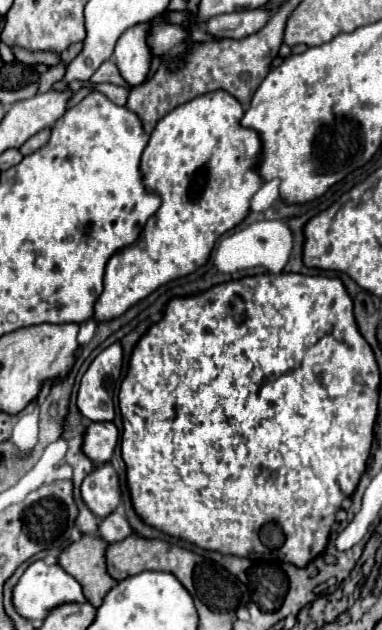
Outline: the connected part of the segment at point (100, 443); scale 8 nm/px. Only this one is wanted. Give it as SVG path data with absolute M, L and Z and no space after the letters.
M108 421L108 423L90 423L84 443L82 443L82 451L98 465L108 463L110 457L114 455L114 449L118 445L120 439L120 431L118 427Z

